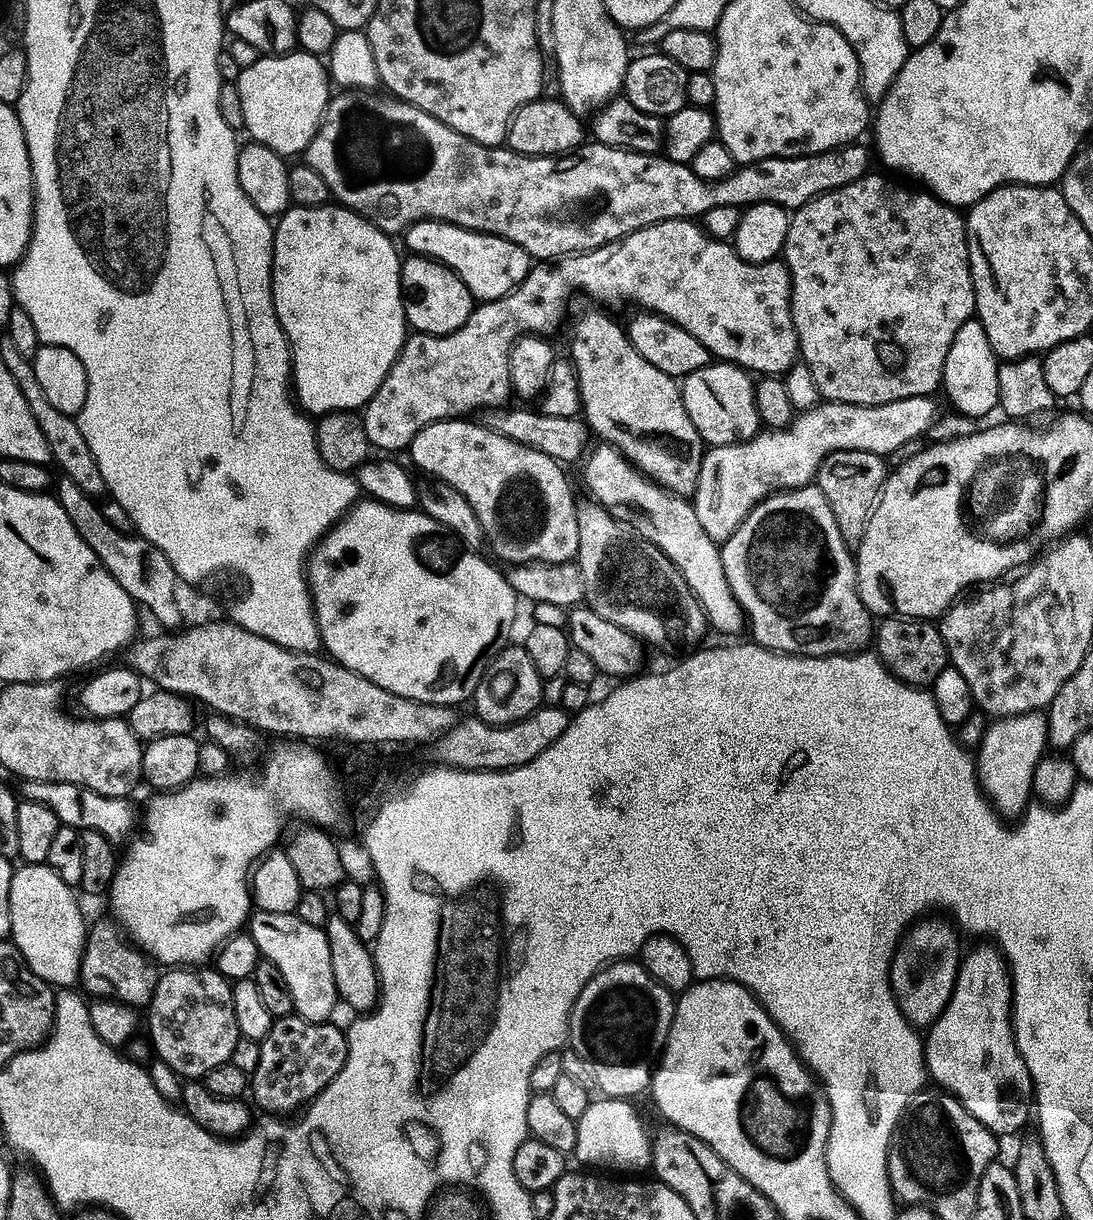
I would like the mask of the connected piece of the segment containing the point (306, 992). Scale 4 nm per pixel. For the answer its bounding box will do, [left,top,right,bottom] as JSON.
[250,911,338,1024]

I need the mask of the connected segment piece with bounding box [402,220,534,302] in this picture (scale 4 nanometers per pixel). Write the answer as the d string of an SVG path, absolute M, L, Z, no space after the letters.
M423 220L410 226L403 233L403 240L411 255L425 256L454 270L478 302L495 302L509 296L534 267L532 257L514 242L503 240L501 236L488 236L485 232L471 232L453 224L442 224L439 220Z

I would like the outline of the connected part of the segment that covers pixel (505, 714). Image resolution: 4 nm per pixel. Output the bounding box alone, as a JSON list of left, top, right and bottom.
[474,646,546,728]

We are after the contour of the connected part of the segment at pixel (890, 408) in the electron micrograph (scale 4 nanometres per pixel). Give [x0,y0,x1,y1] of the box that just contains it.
[694,396,938,546]

